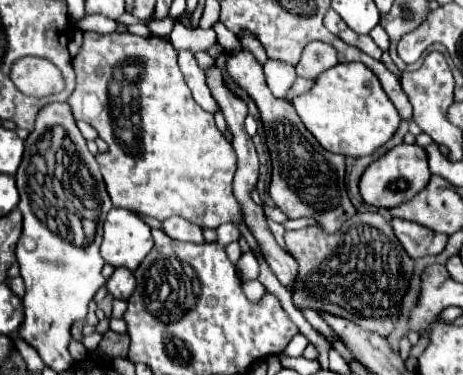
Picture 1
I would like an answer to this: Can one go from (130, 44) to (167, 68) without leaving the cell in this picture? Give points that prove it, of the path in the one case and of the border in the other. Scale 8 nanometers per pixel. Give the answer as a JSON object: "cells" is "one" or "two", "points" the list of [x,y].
{"cells":"one","points":[[150,53]]}

